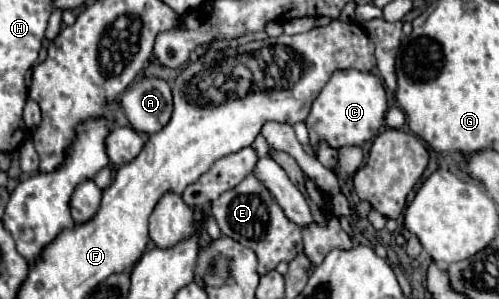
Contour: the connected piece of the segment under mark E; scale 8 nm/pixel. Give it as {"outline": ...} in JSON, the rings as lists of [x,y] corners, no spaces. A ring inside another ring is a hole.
{"outline":[[[254,173],[246,175],[242,183],[238,183],[232,191],[226,191],[212,203],[212,215],[220,227],[220,231],[244,247],[250,247],[258,257],[258,275],[266,275],[276,269],[278,263],[290,263],[298,253],[302,253],[302,233],[296,223],[290,223],[272,197],[272,193],[256,179]]]}

